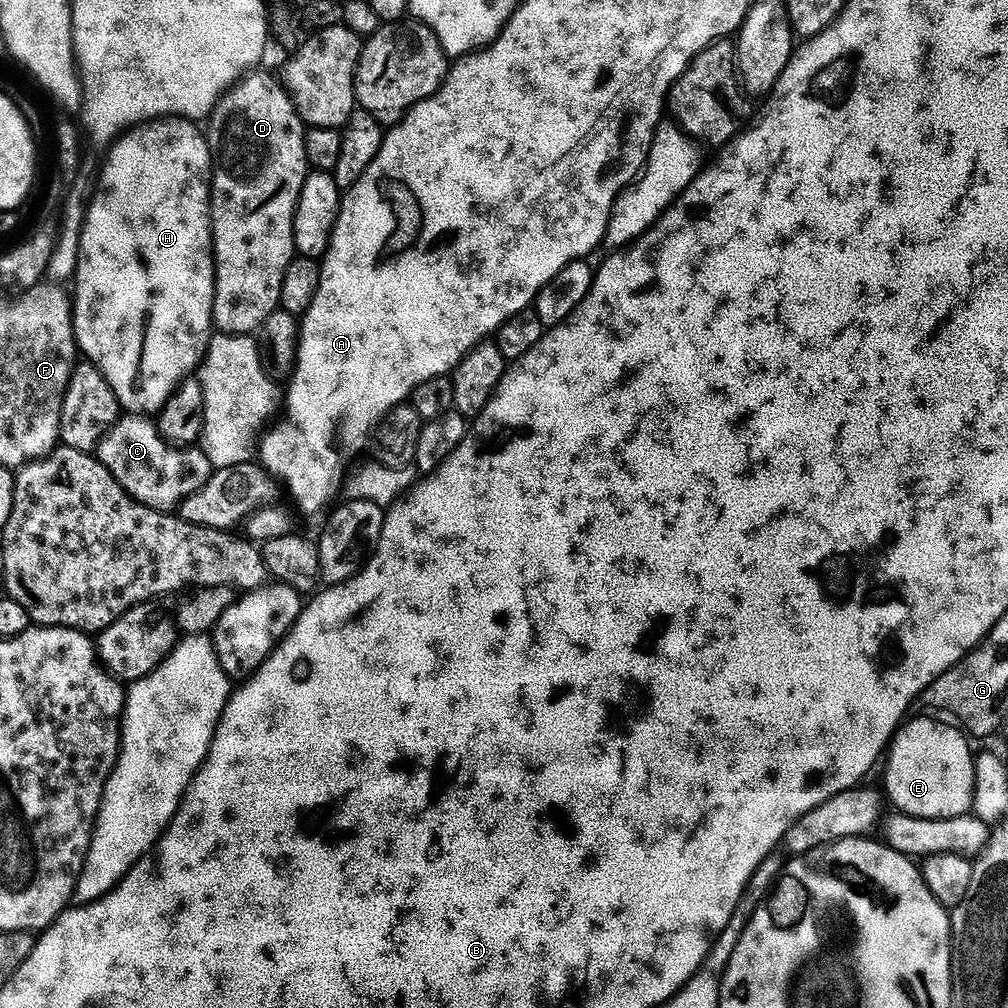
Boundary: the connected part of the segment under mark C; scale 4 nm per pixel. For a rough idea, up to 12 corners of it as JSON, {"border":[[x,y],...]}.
{"border":[[121,415],[98,459],[139,504],[169,514],[214,471],[145,415]]}

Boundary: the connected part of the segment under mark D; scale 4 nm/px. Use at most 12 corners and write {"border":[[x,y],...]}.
{"border":[[277,77],[223,105],[215,327],[256,334],[298,256],[306,125]]}

